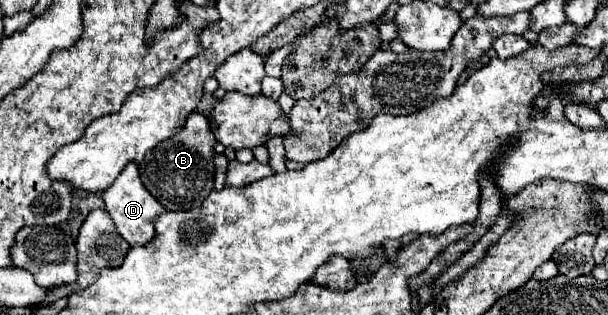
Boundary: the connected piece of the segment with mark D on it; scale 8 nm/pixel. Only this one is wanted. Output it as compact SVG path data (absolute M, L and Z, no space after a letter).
M129 162L121 174L117 176L117 180L103 192L103 200L105 200L105 210L111 214L117 232L131 244L131 246L147 246L153 238L155 238L155 226L153 222L157 220L157 216L161 212L165 212L165 208L161 206L161 202L157 202L157 198L153 198L149 194L149 190L141 184L139 178L139 170L137 164Z

